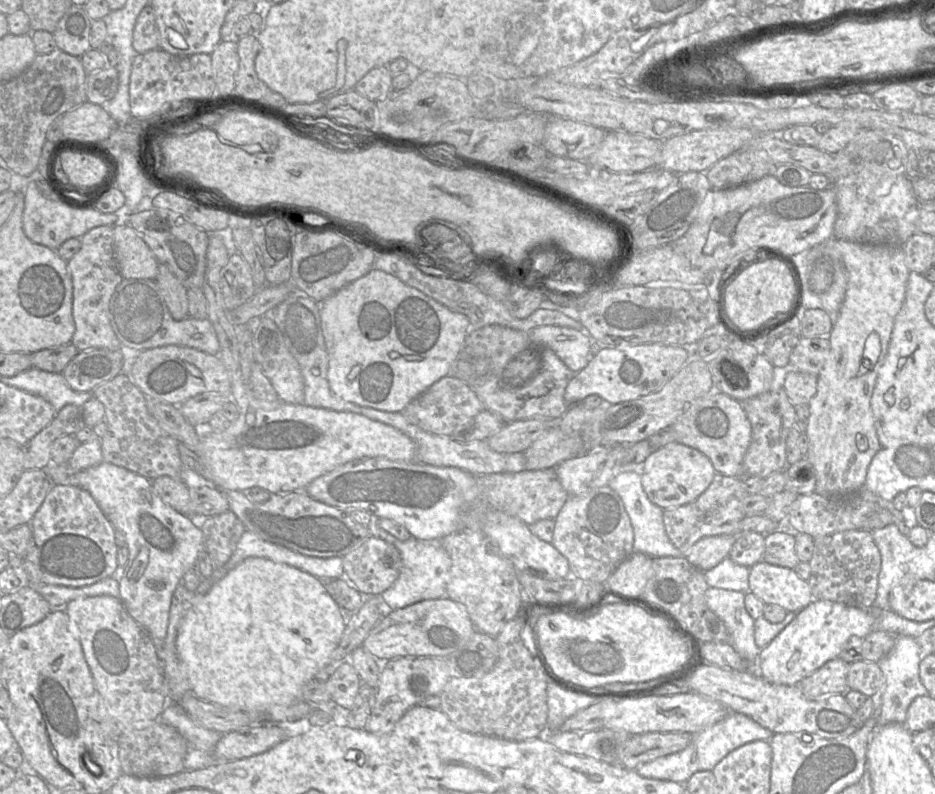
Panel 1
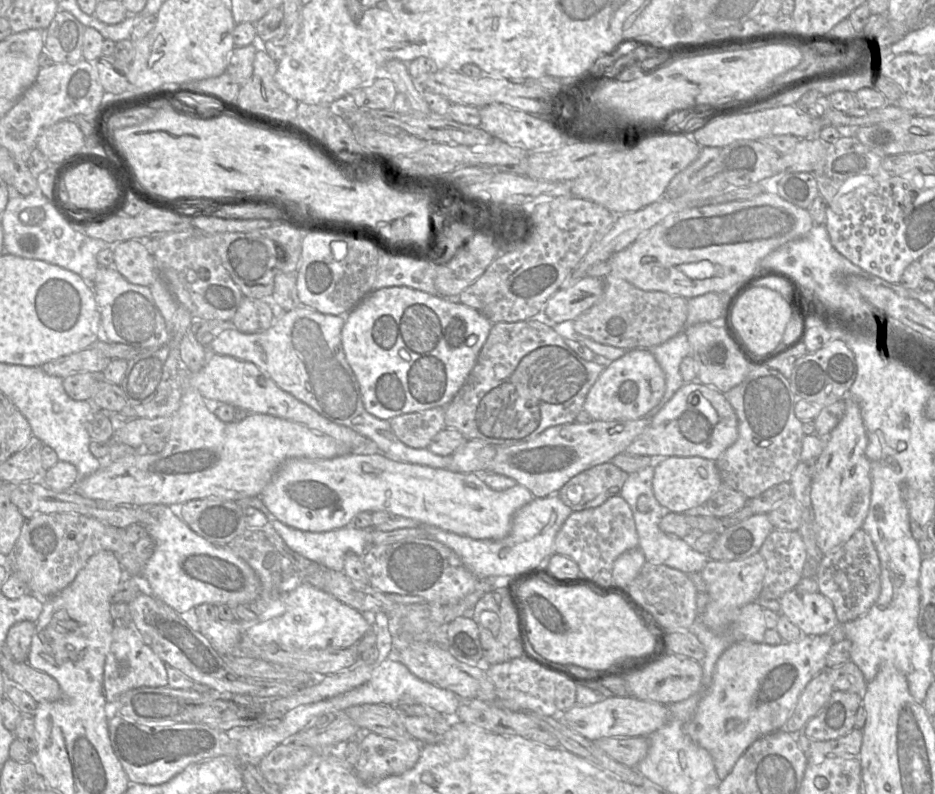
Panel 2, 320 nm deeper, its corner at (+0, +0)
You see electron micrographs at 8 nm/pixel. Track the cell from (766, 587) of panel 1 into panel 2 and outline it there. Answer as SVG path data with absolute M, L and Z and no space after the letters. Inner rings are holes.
M794 588L780 599L780 614L796 625L803 635L829 634L839 623L832 602L821 594Z

